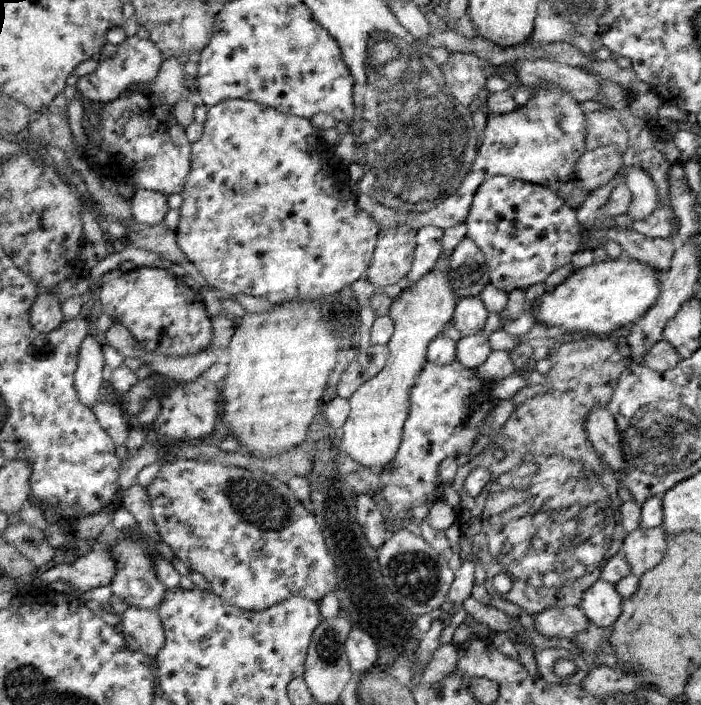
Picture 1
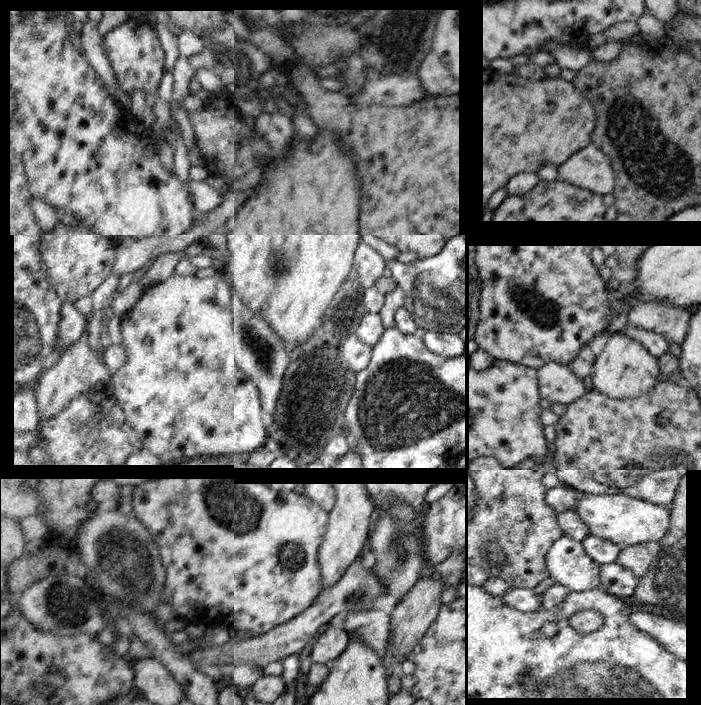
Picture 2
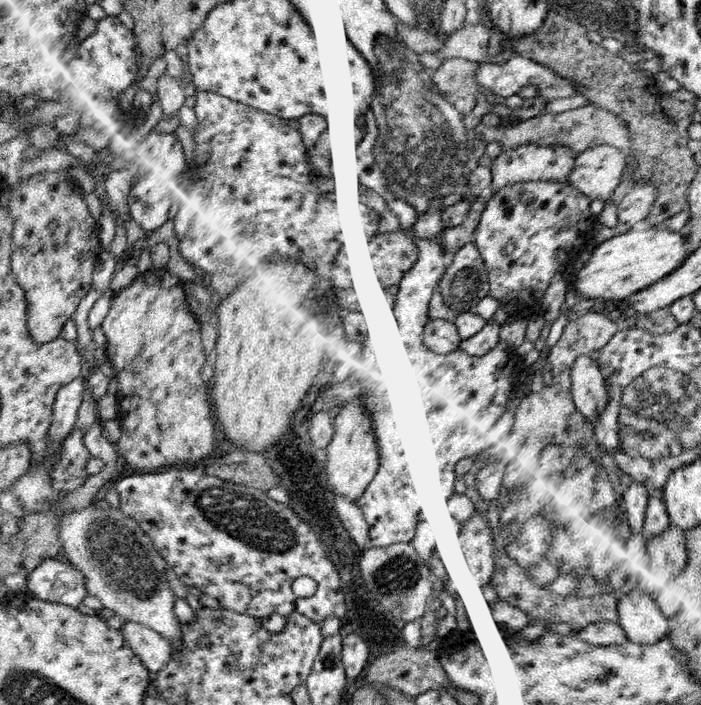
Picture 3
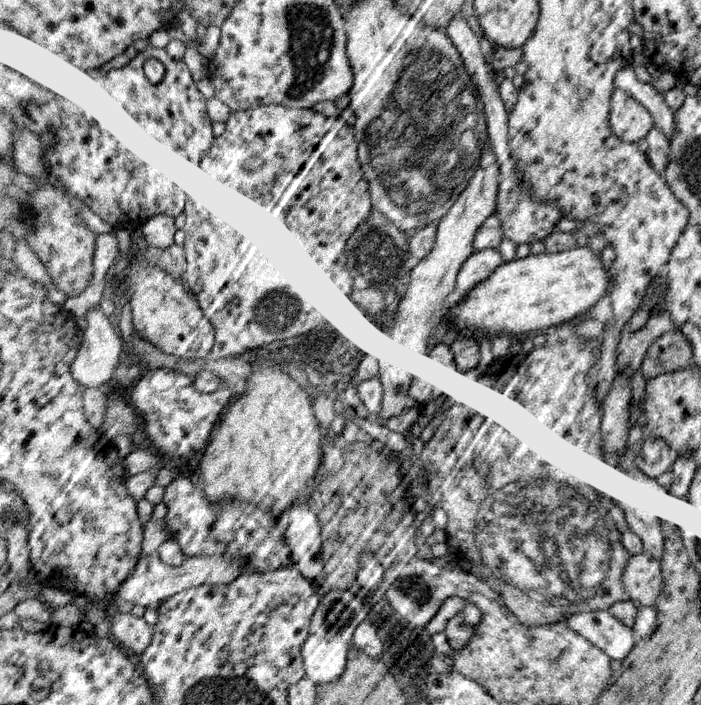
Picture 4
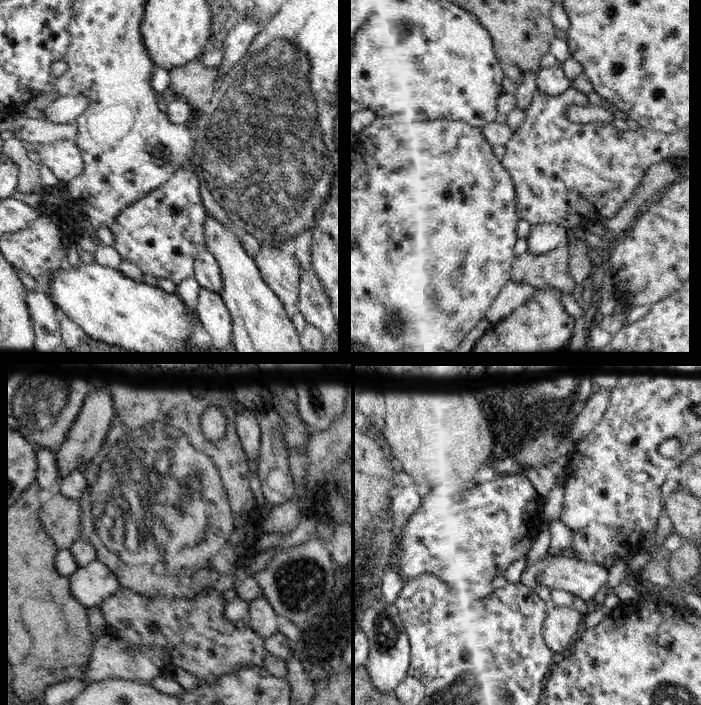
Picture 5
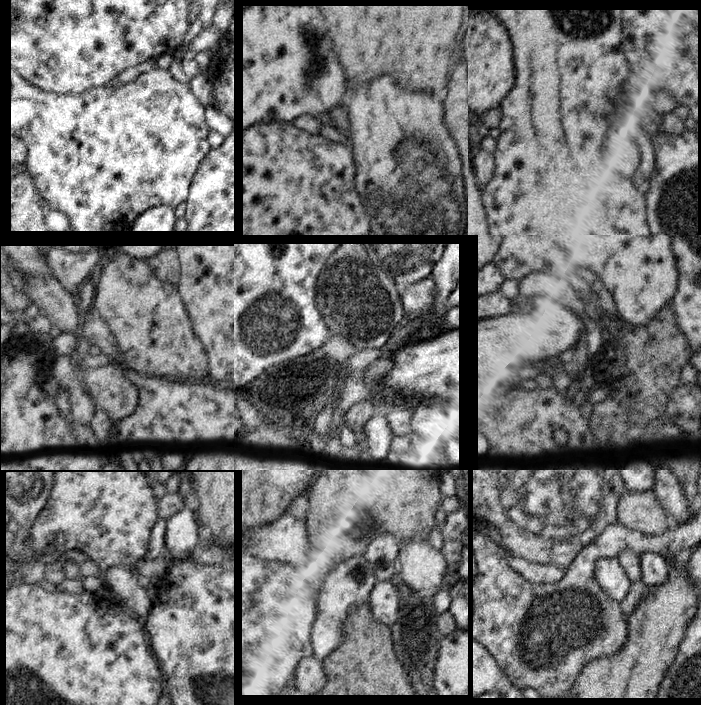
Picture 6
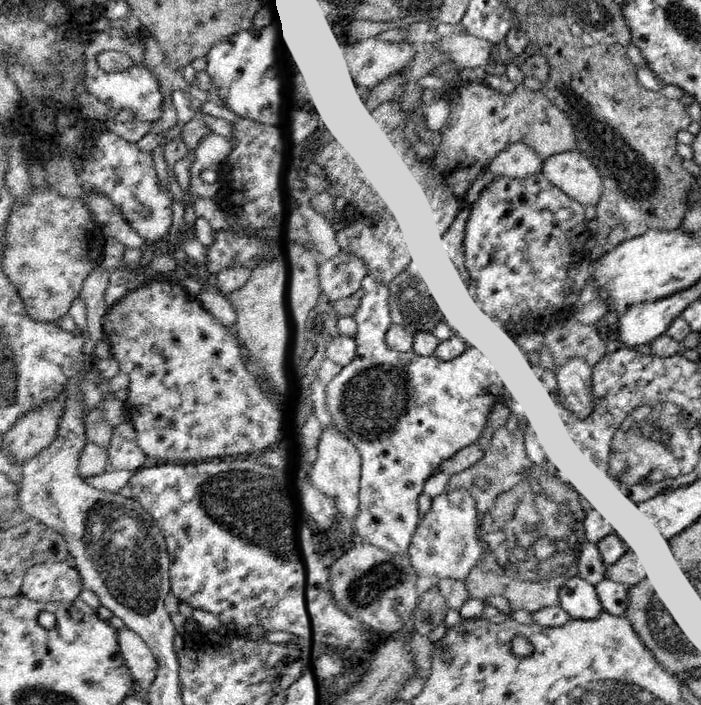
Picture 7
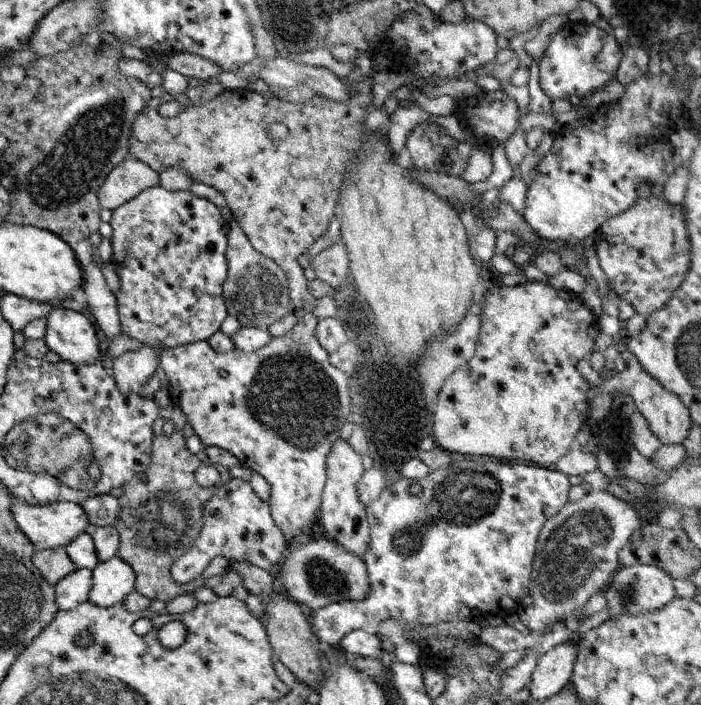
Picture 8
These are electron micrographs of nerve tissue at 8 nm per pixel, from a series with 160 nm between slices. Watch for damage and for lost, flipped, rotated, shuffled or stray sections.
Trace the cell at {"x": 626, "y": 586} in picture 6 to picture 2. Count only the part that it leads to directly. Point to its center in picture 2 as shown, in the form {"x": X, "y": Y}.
{"x": 572, "y": 567}

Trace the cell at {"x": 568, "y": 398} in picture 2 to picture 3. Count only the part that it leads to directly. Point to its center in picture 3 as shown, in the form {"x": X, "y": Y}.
{"x": 591, "y": 390}

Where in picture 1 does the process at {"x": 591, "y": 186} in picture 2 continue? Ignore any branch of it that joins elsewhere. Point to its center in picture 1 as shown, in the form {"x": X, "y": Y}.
{"x": 601, "y": 165}

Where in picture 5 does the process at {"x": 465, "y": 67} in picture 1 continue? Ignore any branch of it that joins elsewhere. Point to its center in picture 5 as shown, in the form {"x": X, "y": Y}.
{"x": 195, "y": 84}

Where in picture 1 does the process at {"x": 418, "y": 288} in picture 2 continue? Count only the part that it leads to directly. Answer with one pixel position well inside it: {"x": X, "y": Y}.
{"x": 469, "y": 274}

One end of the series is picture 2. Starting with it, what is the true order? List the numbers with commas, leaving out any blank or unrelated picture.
2, 8, 7, 3, 1, 5, 4, 6

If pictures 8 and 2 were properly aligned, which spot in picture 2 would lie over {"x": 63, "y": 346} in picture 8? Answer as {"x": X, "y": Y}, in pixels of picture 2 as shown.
{"x": 636, "y": 366}

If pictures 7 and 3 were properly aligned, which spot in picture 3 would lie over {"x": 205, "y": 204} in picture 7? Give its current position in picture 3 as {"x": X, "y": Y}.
{"x": 188, "y": 184}

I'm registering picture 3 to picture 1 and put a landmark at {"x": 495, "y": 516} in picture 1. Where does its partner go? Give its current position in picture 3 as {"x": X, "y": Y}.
{"x": 509, "y": 517}

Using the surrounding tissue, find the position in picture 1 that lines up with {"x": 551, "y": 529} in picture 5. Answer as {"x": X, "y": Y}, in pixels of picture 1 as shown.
{"x": 146, "y": 520}

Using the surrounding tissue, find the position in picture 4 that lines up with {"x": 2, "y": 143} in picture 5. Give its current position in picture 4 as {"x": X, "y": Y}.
{"x": 681, "y": 107}

